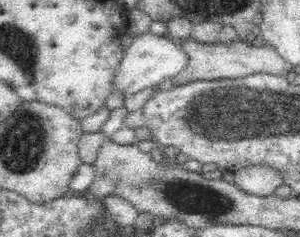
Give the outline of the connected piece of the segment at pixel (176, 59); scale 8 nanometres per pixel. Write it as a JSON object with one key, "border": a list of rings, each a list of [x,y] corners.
{"border":[[[149,31],[136,36],[125,50],[119,72],[113,78],[112,92],[120,92],[129,98],[130,94],[155,87],[165,78],[171,79],[175,74],[179,74],[189,62],[189,55],[181,49],[181,41],[164,35],[154,35]]]}

